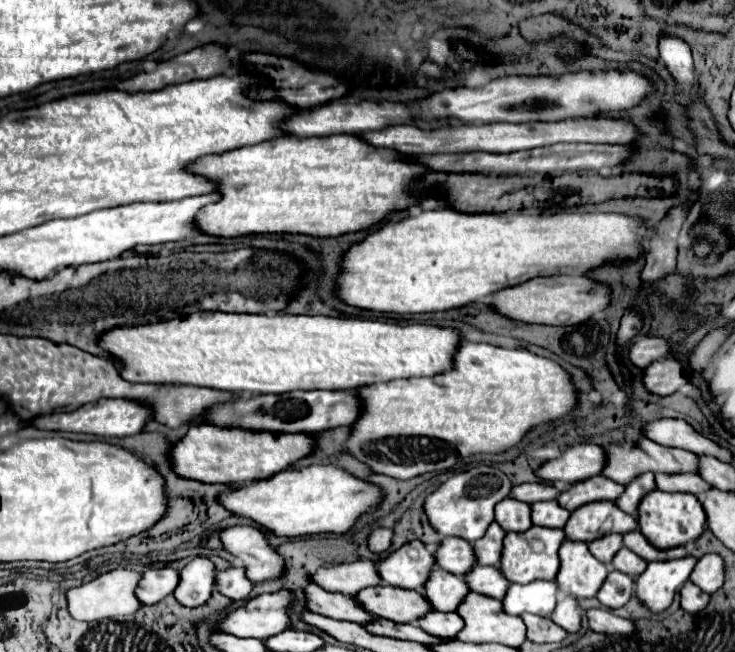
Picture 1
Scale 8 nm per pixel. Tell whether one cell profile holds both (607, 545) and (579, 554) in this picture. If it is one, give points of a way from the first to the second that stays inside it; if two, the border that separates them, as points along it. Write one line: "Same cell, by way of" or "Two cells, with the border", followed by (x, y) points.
Two cells, with the border (588, 543), (591, 555), (594, 556), (595, 559), (600, 560), (602, 564), (606, 564), (606, 566), (610, 567)

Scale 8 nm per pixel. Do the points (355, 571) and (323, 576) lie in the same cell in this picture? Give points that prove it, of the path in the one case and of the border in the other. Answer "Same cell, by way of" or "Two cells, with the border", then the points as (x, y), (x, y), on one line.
Same cell, by way of (341, 582)

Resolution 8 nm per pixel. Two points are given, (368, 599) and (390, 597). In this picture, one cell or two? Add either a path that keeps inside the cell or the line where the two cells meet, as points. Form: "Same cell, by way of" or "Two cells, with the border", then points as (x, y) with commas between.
Same cell, by way of (370, 601)

